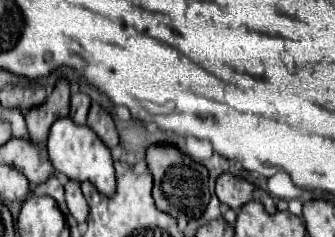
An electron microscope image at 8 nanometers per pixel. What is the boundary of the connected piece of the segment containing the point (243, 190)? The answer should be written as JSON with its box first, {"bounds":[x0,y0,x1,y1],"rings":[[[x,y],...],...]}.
{"bounds":[216,174,276,214],"rings":[[[222,174],[216,180],[216,196],[222,204],[226,204],[232,210],[238,210],[240,206],[244,206],[250,200],[258,200],[264,204],[264,210],[268,214],[276,212],[274,198],[270,194],[258,190],[254,184],[242,180],[242,178],[236,178],[232,174]]]}

